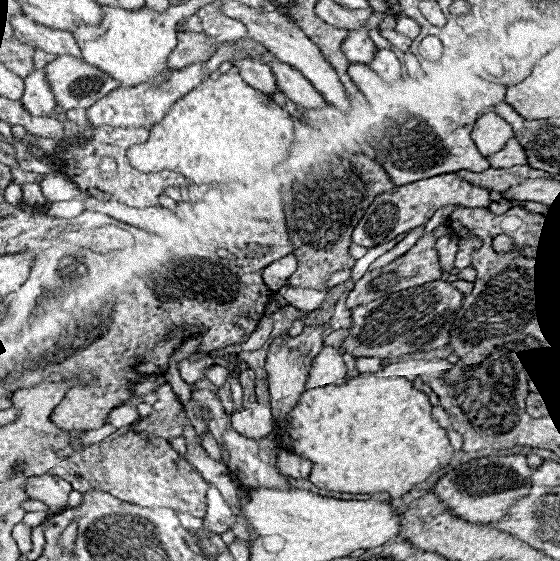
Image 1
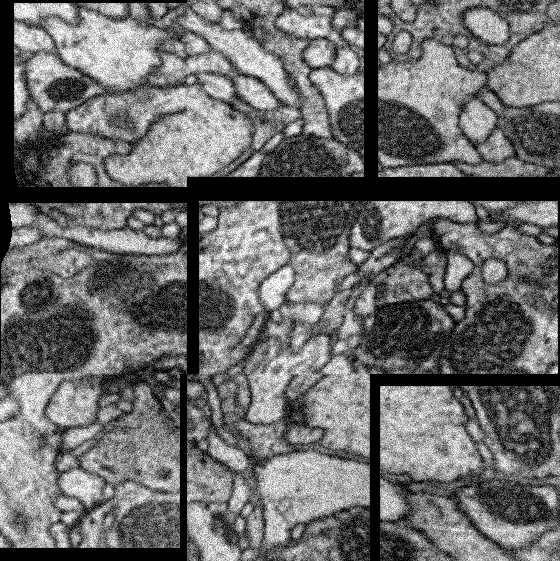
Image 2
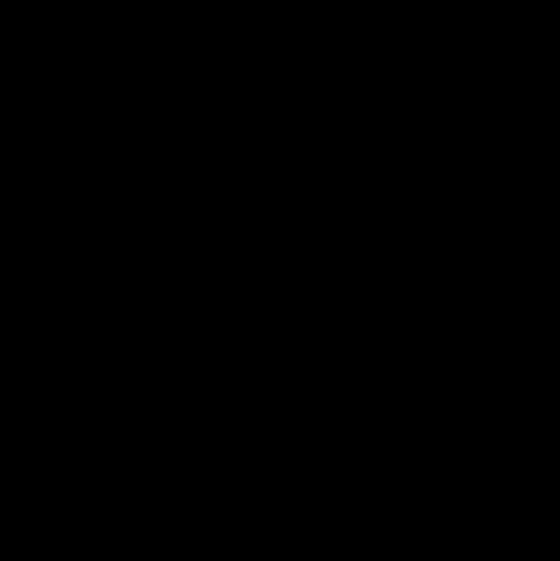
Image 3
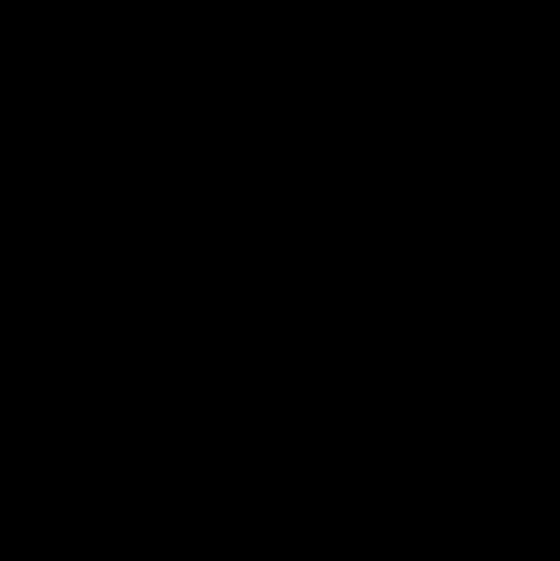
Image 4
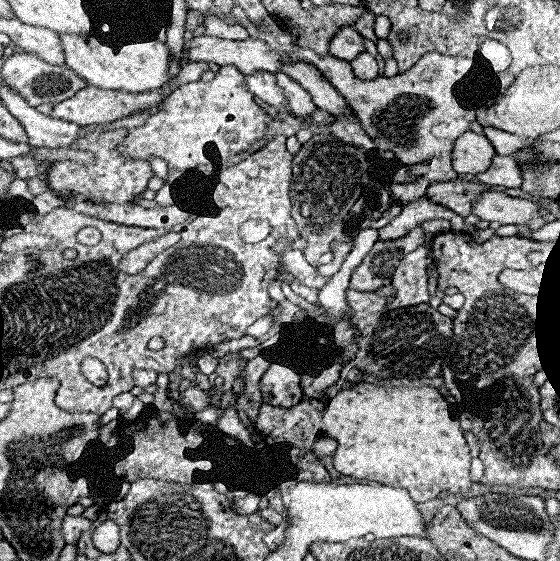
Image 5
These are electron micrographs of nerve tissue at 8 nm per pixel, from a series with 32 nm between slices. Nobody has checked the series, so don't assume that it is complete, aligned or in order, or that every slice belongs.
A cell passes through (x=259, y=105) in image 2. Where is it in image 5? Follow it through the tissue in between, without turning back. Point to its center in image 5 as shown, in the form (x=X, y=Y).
(x=300, y=104)

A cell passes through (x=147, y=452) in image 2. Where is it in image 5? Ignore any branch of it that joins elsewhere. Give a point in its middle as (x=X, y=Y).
(x=165, y=443)

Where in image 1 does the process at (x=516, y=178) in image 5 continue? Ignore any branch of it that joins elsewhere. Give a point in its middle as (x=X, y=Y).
(x=512, y=155)

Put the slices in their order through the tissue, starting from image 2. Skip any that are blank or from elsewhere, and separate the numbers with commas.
2, 1, 5

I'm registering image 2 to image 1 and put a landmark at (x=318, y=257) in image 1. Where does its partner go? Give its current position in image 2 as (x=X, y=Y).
(x=317, y=263)

